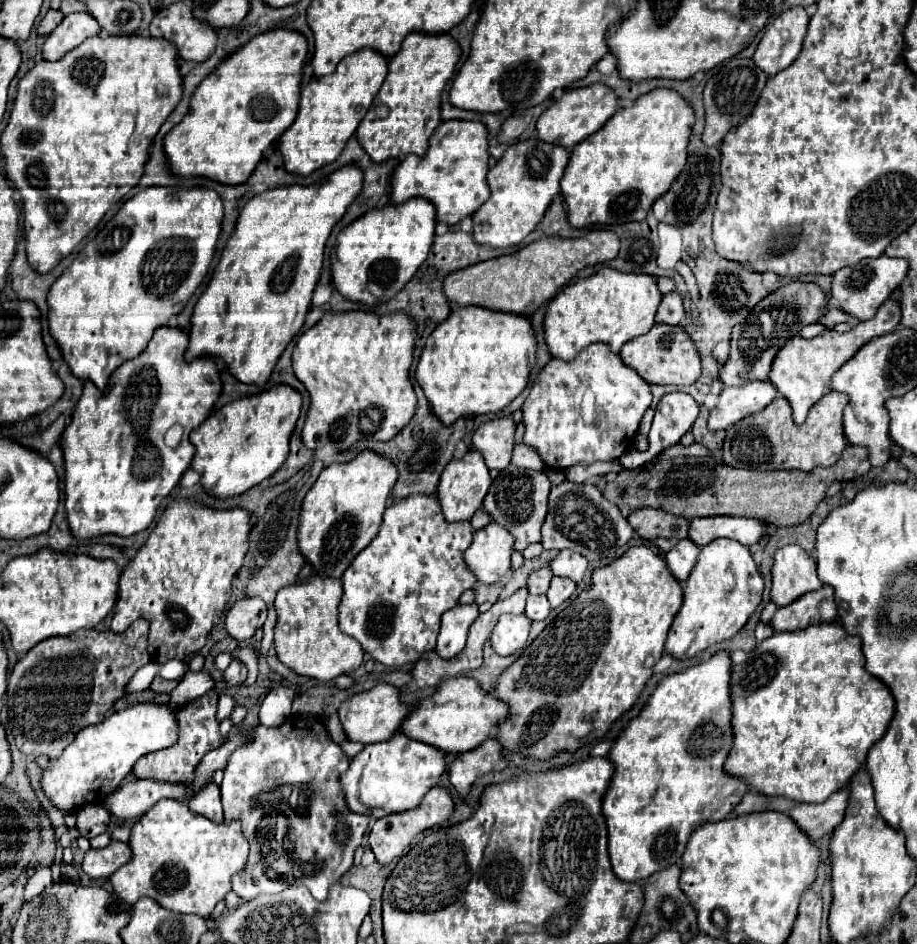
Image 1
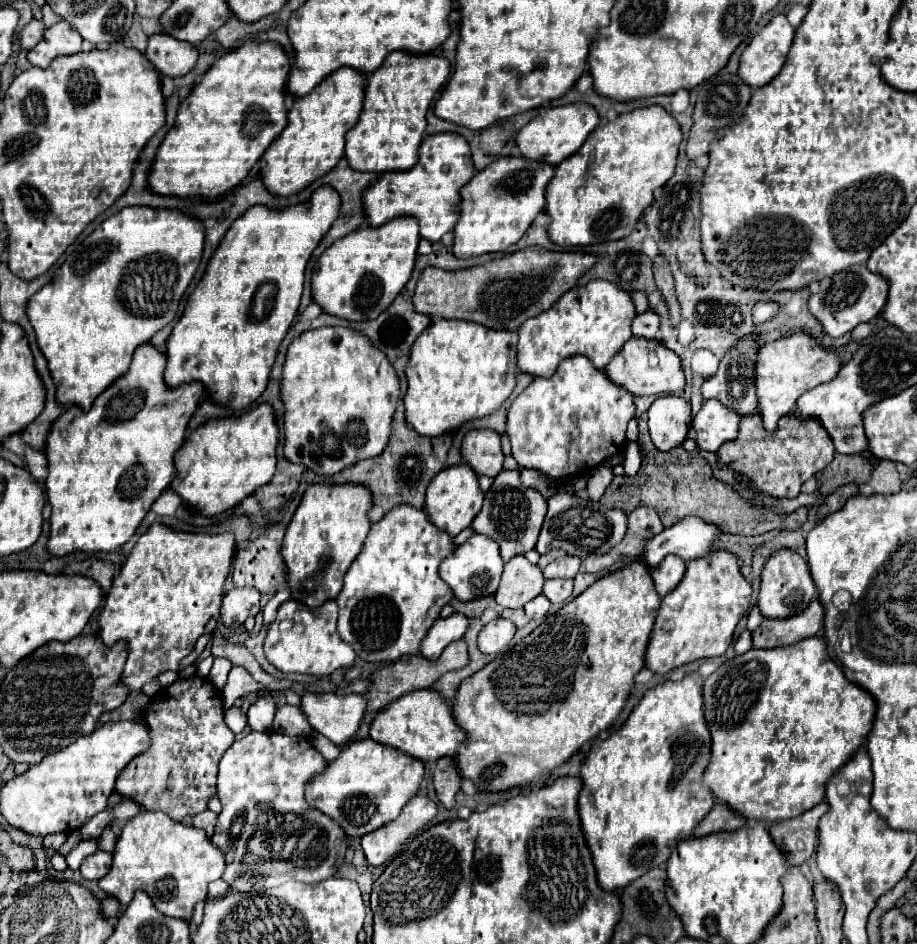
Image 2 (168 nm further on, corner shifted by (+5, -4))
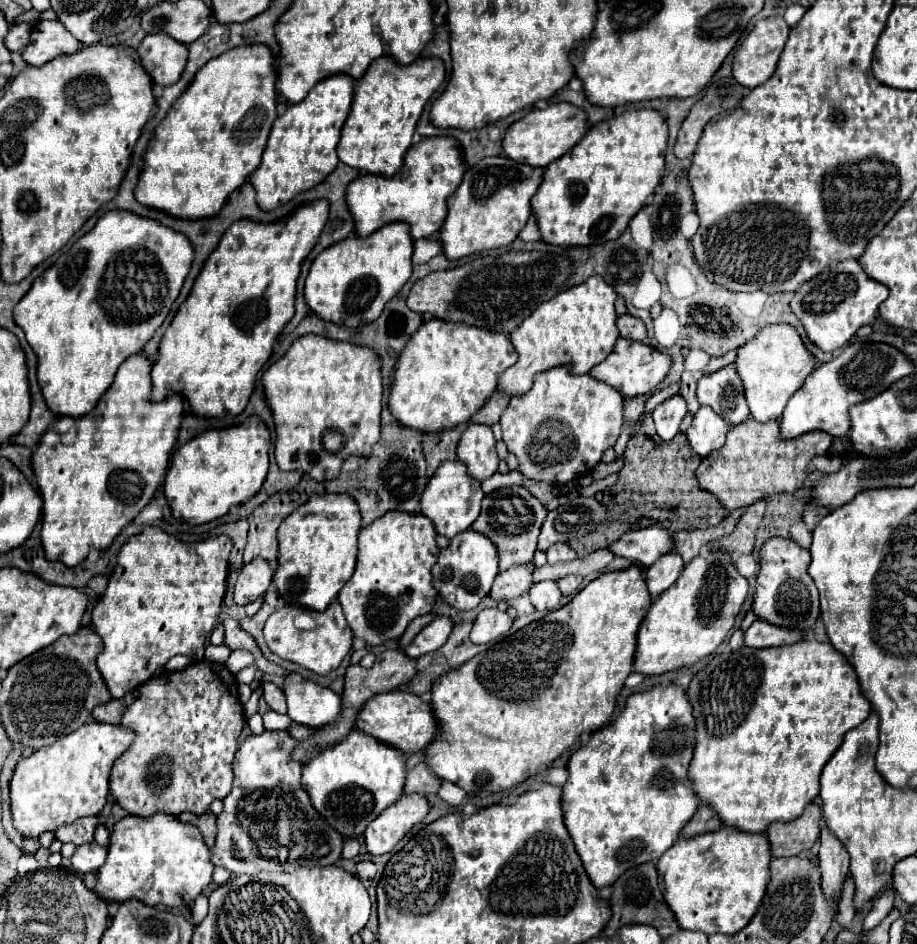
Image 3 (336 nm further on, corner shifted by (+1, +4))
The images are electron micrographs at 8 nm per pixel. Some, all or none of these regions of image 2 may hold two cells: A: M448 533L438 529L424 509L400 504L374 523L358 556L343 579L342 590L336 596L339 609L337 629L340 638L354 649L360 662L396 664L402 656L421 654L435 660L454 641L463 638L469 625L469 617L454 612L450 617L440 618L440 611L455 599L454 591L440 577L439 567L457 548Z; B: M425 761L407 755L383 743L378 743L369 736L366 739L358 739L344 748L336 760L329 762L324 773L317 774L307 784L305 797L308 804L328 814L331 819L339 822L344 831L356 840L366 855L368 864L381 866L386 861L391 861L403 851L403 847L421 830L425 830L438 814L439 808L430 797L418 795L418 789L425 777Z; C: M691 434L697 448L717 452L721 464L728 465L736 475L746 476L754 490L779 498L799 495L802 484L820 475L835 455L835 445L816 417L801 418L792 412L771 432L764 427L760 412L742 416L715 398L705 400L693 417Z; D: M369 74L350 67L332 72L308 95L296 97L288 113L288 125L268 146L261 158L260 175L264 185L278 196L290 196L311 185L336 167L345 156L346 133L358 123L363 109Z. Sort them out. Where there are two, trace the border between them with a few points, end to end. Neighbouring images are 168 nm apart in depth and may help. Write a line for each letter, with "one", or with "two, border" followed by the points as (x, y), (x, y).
A: two, border (439, 617), (427, 631), (427, 635), (423, 639), (420, 648), (421, 653)
B: two, border (417, 794), (401, 809), (393, 820), (370, 832), (366, 832), (358, 839)
C: two, border (743, 416), (739, 423), (737, 435), (726, 440), (717, 451)
D: one

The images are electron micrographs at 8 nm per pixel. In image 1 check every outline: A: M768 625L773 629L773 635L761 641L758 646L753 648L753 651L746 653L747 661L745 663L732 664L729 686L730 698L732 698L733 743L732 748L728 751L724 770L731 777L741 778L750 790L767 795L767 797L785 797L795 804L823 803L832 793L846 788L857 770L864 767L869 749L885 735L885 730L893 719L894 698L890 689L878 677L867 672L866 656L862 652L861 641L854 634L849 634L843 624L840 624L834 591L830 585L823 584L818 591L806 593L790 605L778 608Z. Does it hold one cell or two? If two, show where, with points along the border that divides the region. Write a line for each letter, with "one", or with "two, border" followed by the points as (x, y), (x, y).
A: two, border (837, 620), (833, 622), (818, 622), (798, 630), (774, 632)

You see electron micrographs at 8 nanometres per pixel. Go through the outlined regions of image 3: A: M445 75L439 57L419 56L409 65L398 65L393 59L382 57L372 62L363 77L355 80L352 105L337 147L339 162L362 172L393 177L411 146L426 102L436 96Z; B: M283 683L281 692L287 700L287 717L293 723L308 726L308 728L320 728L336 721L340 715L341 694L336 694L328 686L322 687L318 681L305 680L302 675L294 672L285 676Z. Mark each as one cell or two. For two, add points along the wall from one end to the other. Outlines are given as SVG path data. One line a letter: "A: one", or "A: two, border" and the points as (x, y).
A: one
B: one

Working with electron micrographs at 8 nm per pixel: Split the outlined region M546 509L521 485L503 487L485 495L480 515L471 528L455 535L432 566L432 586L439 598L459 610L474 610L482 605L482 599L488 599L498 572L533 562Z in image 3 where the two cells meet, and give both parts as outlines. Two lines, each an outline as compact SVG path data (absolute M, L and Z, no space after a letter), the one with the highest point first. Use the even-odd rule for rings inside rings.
M524 486L503 487L485 495L479 517L471 528L492 541L497 550L499 572L516 565L533 562L537 541L547 515L546 506L530 494Z
M466 529L455 535L448 547L440 551L436 563L432 566L432 586L444 603L459 610L474 610L482 605L482 599L488 599L490 589L499 572L495 545L487 537Z

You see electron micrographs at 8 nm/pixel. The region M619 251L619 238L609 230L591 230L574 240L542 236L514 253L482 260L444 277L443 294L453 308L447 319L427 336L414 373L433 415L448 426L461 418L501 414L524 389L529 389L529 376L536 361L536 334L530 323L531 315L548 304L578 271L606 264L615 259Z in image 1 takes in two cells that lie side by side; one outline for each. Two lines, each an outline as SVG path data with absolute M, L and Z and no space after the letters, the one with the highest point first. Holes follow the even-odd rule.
M591 230L584 237L574 240L542 236L514 253L482 260L450 273L442 281L443 294L453 306L484 307L490 311L530 318L567 286L578 271L606 264L615 259L619 251L619 238L609 230Z
M453 306L447 319L427 336L414 373L433 415L448 426L461 418L474 418L486 413L501 414L524 389L529 389L529 376L536 361L535 335L528 317L490 311L484 307Z

